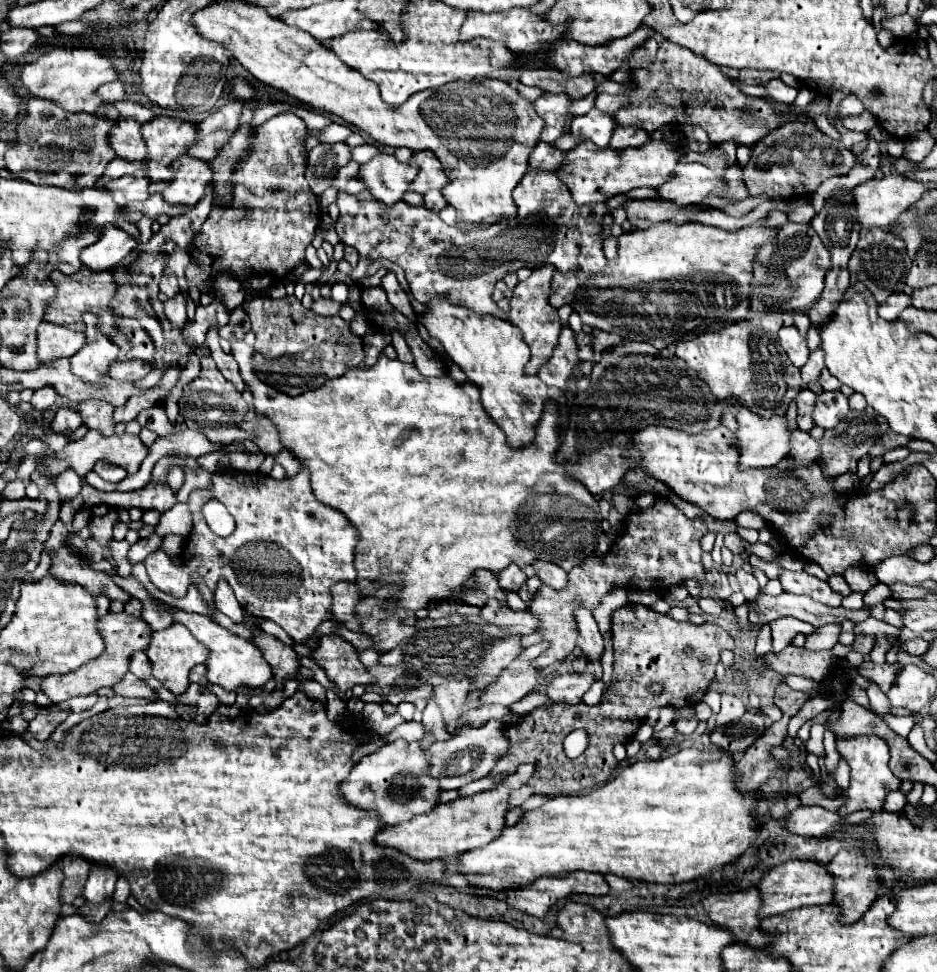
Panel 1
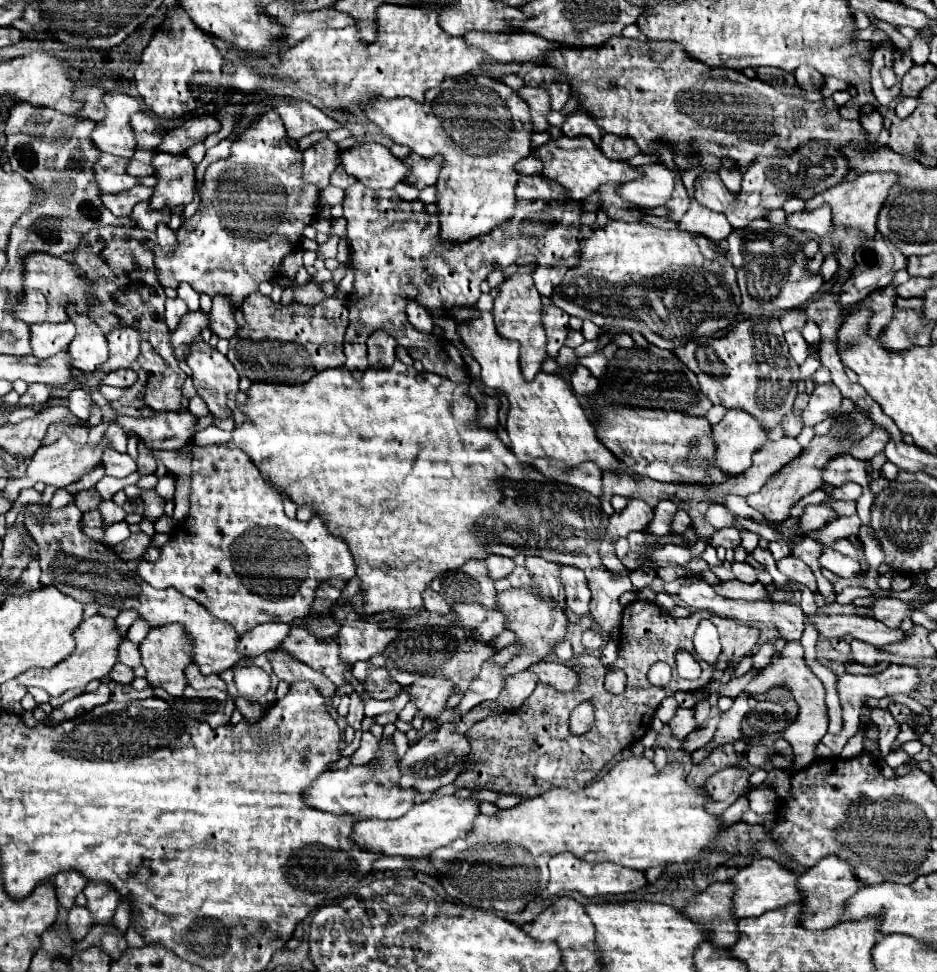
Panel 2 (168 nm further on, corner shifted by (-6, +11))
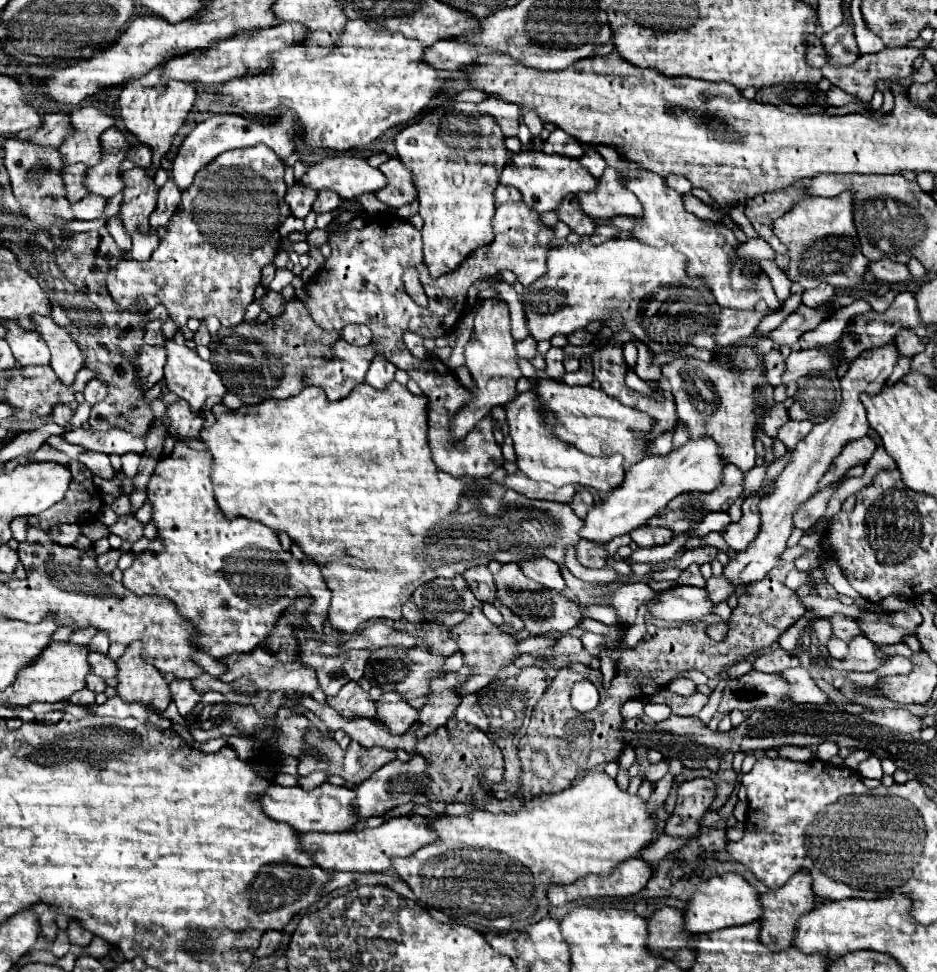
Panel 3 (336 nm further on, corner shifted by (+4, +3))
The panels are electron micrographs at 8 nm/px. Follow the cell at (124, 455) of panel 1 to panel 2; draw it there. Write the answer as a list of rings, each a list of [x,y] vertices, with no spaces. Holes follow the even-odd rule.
[[[63,436],[61,440],[57,440],[57,442],[51,444],[51,446],[41,446],[41,448],[33,454],[33,458],[31,458],[31,462],[29,462],[29,466],[27,466],[27,470],[25,470],[25,476],[21,476],[21,478],[9,478],[9,482],[5,484],[5,488],[3,488],[1,492],[3,492],[3,496],[5,496],[5,498],[11,502],[11,506],[13,506],[15,500],[17,500],[17,496],[19,496],[19,492],[25,490],[25,488],[33,488],[37,482],[49,484],[49,486],[53,486],[53,488],[67,488],[69,484],[79,482],[83,474],[87,474],[87,472],[91,472],[93,468],[97,468],[99,460],[101,460],[101,452],[103,452],[105,448],[109,448],[109,440],[107,440],[107,438],[103,438],[95,448],[91,448],[91,446],[87,446],[87,444],[85,444],[85,446],[79,446],[79,444],[71,442],[67,436]]]

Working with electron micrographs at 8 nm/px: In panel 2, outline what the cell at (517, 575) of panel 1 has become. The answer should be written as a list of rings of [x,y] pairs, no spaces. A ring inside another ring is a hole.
[[[487,556],[487,558],[485,558],[485,566],[487,566],[489,576],[491,576],[493,580],[505,578],[505,576],[511,574],[511,570],[515,568],[513,560],[511,560],[511,558],[505,558],[505,556]]]

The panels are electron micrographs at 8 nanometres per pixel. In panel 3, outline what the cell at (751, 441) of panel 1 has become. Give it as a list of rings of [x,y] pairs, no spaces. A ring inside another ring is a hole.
[[[701,436],[697,440],[687,440],[681,448],[671,450],[669,454],[653,454],[629,468],[625,472],[623,484],[613,490],[603,506],[593,506],[585,518],[581,536],[595,542],[609,542],[615,536],[627,534],[643,526],[651,516],[659,512],[669,500],[685,492],[711,492],[721,484],[725,470],[725,458],[721,456],[721,446],[711,436]]]

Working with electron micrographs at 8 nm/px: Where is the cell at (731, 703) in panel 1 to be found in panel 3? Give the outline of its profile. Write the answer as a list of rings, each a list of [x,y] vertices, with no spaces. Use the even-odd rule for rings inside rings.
[[[663,758],[661,762],[651,764],[651,766],[649,766],[649,770],[645,772],[645,776],[643,776],[643,778],[647,778],[649,782],[657,782],[657,780],[661,780],[667,772],[669,772],[669,758]]]

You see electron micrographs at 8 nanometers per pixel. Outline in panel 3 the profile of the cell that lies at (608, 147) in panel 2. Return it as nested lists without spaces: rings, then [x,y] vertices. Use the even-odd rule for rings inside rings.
[[[589,148],[581,158],[579,158],[579,162],[581,162],[581,166],[583,168],[587,168],[593,176],[597,176],[597,178],[601,178],[601,174],[603,174],[603,170],[605,170],[605,160],[603,160],[603,156],[595,150],[595,148]]]

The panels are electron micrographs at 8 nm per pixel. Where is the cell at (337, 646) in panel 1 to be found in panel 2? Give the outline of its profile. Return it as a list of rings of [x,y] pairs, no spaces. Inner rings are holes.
[[[291,628],[289,636],[281,642],[277,650],[289,654],[301,664],[307,664],[313,670],[323,672],[335,686],[347,684],[345,672],[349,672],[349,668],[343,668],[339,664],[339,644],[335,640],[315,640],[309,630]]]

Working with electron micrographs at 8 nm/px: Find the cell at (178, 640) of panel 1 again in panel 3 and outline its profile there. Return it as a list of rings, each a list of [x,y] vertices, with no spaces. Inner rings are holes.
[[[133,642],[127,646],[125,654],[117,660],[119,668],[119,686],[117,694],[125,702],[141,702],[165,710],[171,702],[171,692],[165,676],[147,664],[141,656],[141,642]]]

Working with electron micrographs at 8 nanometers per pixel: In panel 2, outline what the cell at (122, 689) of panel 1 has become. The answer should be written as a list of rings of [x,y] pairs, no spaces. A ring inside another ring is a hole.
[[[115,664],[115,668],[111,668],[111,672],[109,672],[109,678],[117,684],[131,684],[133,670],[125,664]]]

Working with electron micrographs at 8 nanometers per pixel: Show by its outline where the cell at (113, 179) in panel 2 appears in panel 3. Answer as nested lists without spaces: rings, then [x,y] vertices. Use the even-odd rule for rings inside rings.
[[[85,164],[65,166],[63,180],[65,180],[65,186],[67,186],[69,202],[79,202],[81,198],[85,198],[89,194],[87,188],[85,188],[85,176],[87,176],[87,166]]]

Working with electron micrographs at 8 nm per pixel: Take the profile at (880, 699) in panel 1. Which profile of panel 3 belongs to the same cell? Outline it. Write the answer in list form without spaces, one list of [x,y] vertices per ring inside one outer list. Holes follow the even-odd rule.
[[[831,638],[829,644],[827,644],[827,650],[833,658],[845,658],[847,652],[849,652],[849,644],[843,642],[843,640],[837,640],[837,638]]]

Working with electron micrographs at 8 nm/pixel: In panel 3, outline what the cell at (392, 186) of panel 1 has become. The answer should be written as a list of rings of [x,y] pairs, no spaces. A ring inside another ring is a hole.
[[[351,154],[327,156],[319,164],[313,164],[301,178],[301,184],[309,184],[317,190],[335,190],[341,198],[359,198],[365,192],[381,190],[387,180],[379,168],[373,168],[365,158]]]

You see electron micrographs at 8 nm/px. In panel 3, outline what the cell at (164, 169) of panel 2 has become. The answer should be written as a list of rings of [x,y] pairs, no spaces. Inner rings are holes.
[[[145,168],[125,172],[125,198],[121,204],[121,220],[129,234],[149,232],[149,214],[157,206],[159,188]]]

